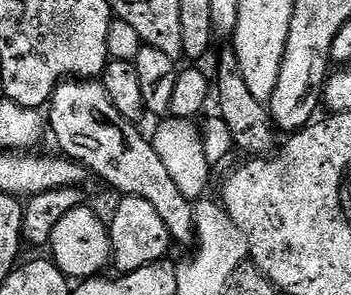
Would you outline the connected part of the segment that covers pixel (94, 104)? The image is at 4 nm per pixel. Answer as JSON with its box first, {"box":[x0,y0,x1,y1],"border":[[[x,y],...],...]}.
{"box":[48,80,195,243],"border":[[[63,80],[55,86],[48,103],[48,130],[54,133],[54,138],[58,141],[58,146],[63,155],[72,162],[79,162],[85,166],[91,175],[103,178],[114,190],[119,190],[119,195],[148,200],[152,208],[160,215],[160,220],[168,227],[171,239],[175,243],[195,241],[194,236],[194,202],[176,188],[172,181],[172,175],[168,168],[164,168],[164,163],[160,156],[156,156],[156,148],[149,137],[146,138],[138,131],[139,127],[130,122],[120,112],[116,112],[112,100],[108,100],[108,92],[104,92],[101,81],[98,80]]]}

